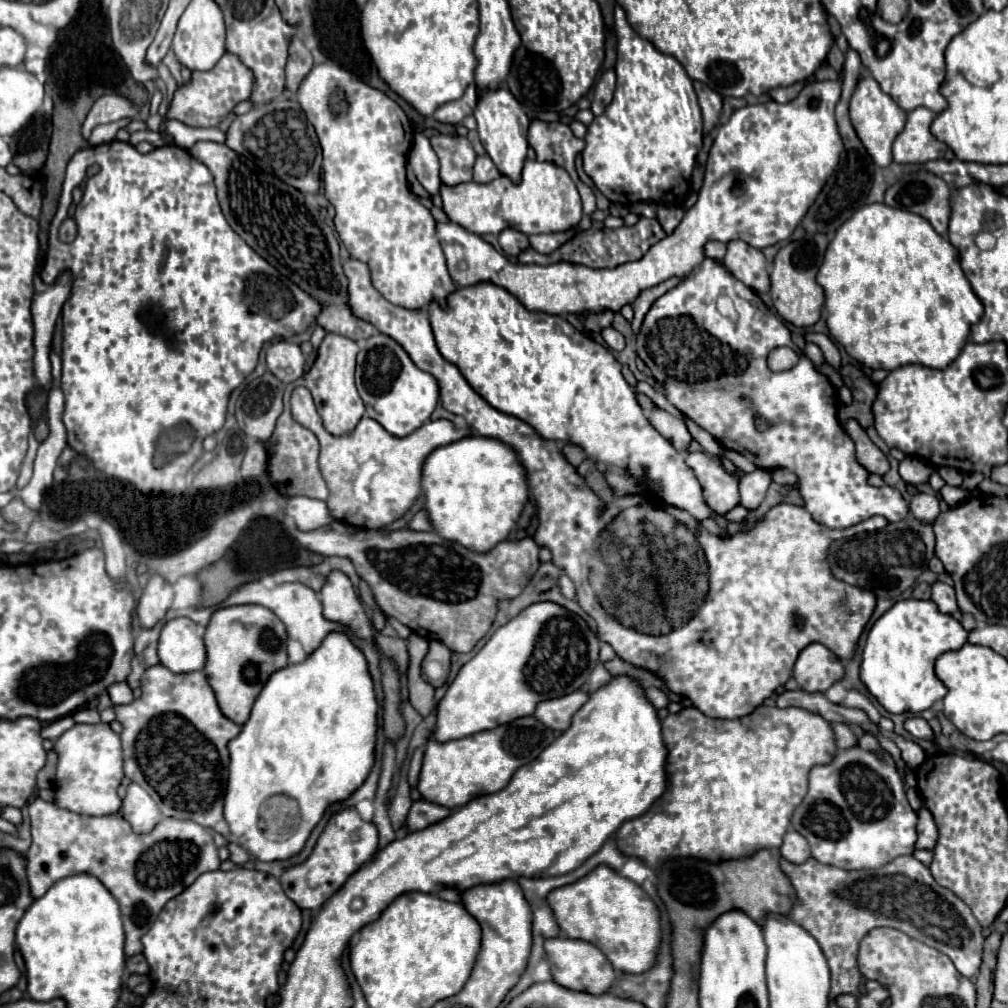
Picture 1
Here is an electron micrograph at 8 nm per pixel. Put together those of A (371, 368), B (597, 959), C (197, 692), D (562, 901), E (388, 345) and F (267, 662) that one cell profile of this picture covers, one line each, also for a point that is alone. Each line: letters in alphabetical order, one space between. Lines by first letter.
A E
B
C
D
F

